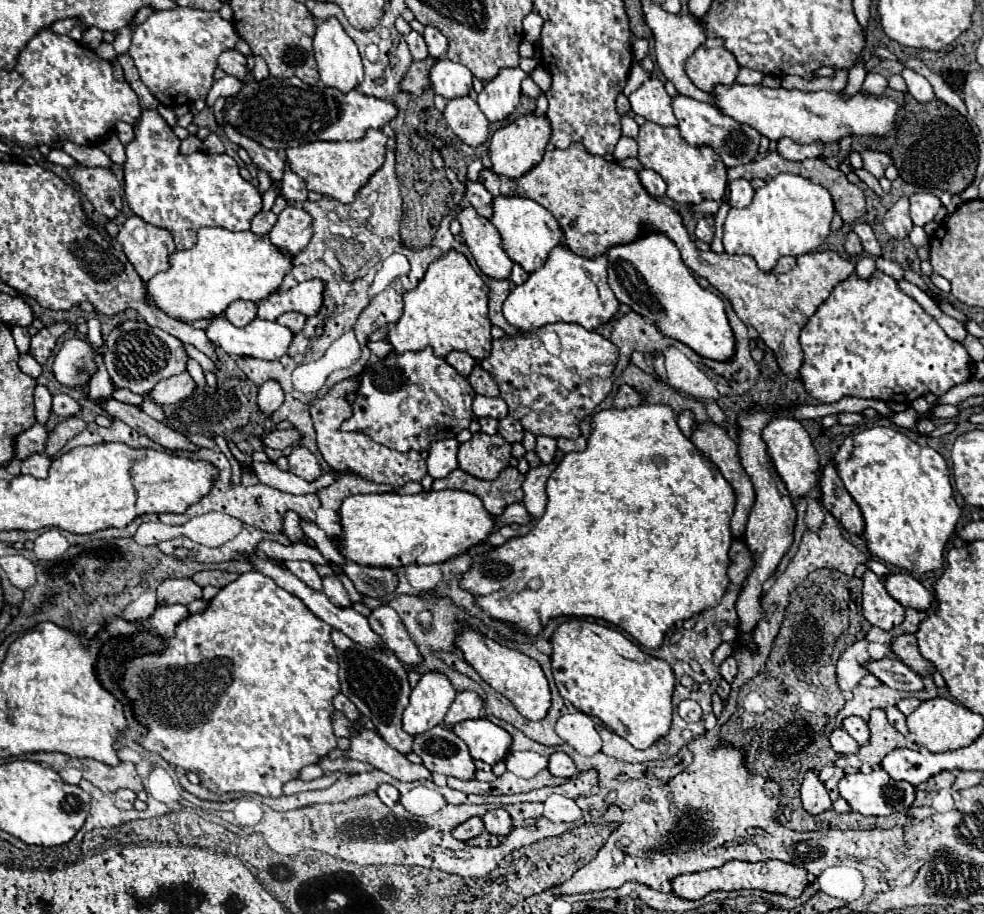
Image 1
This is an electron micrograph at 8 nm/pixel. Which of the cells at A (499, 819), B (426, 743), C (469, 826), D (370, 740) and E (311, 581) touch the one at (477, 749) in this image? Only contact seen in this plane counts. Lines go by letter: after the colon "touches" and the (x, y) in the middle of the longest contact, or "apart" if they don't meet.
A: apart
B: touches (464, 742)
C: apart
D: apart
E: apart

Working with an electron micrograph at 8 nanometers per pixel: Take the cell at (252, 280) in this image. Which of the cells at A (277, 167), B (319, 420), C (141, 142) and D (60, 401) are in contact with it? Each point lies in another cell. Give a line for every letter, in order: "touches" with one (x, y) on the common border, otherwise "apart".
A: apart
B: apart
C: touches (211, 226)
D: apart

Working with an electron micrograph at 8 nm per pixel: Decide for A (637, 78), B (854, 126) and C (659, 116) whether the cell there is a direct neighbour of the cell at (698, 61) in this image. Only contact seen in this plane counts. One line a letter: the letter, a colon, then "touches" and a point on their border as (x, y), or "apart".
A: apart
B: touches (723, 85)
C: apart

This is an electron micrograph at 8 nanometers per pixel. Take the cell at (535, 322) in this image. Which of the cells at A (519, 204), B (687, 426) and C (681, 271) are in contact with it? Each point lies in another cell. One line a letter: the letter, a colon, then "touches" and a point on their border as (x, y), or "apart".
A: touches (547, 258)
B: apart
C: touches (607, 281)

